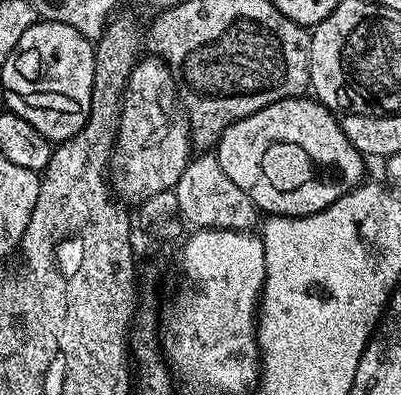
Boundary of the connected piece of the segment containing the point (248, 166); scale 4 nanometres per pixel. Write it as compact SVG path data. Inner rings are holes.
M301 94L274 102L238 122L220 135L214 155L226 170L230 182L240 187L255 202L261 213L273 216L309 216L328 208L338 198L352 192L365 179L365 157L350 144L337 113L315 98Z

